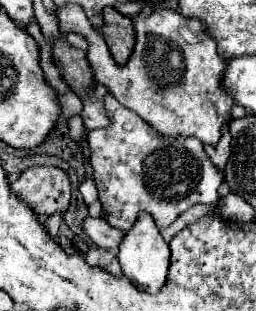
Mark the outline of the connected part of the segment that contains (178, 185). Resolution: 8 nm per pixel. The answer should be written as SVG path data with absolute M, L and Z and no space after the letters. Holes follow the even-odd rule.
M112 94L104 100L112 124L88 134L94 178L100 202L108 208L106 220L114 228L128 232L140 212L148 212L158 228L168 228L184 210L196 204L214 204L224 176L208 160L198 138L166 138L122 106ZM102 142L112 142L102 150Z

